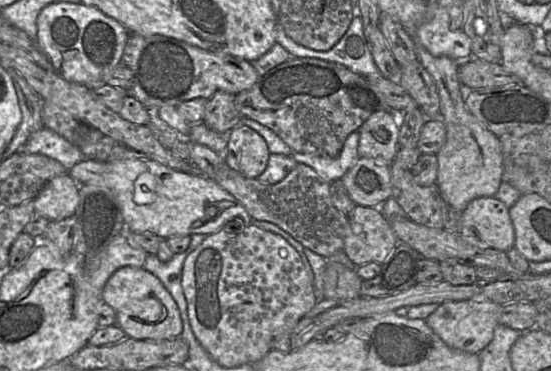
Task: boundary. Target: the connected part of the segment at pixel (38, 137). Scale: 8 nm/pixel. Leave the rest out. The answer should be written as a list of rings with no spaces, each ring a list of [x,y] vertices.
[[[47,128],[32,133],[20,151],[57,160],[67,171],[77,163],[87,160],[78,147]]]

